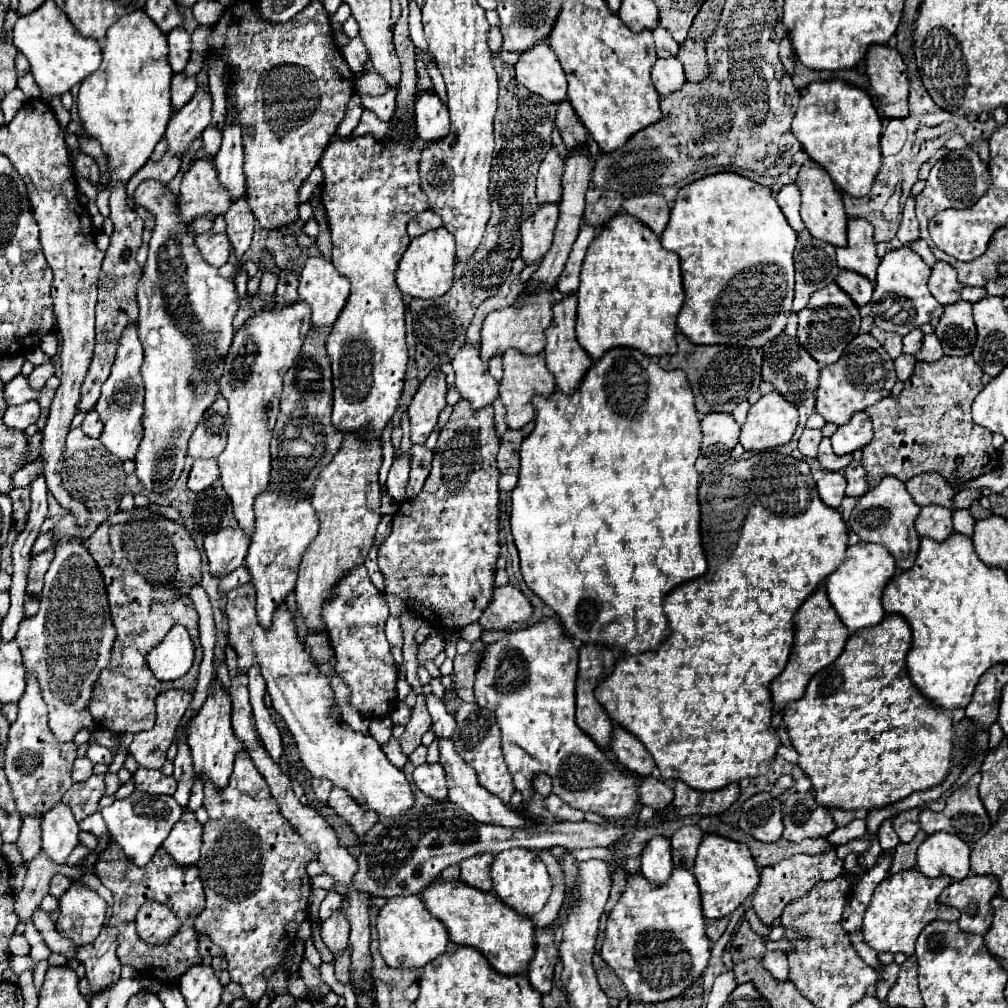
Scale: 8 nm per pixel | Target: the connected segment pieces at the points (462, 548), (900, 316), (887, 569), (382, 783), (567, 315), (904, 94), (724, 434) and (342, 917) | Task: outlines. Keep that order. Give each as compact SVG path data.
M464 398L454 406L448 424L442 428L438 444L434 448L434 462L430 478L422 492L400 504L392 532L378 552L378 566L386 580L384 592L400 596L412 610L418 610L428 622L446 628L460 630L476 622L482 610L490 602L494 590L494 572L500 552L499 544L499 487L500 472L496 468L500 438L494 426L494 408L486 406L474 410Z
M908 246L886 252L886 256L882 258L882 262L878 266L878 278L876 278L876 286L874 286L876 298L874 300L890 298L890 300L894 300L894 304L882 316L876 316L874 324L886 332L896 332L900 336L906 336L908 332L930 322L932 316L940 318L944 314L944 306L932 298L932 294L926 286L930 274L932 274L932 270Z
M858 542L846 550L844 562L826 578L826 590L832 606L836 608L840 620L846 624L850 632L870 628L882 622L882 592L890 578L894 578L894 574L896 562L886 548L870 542Z
M252 582L228 592L228 640L238 654L240 670L248 672L250 666L260 666L272 706L286 722L306 770L312 776L330 778L334 786L348 790L358 804L376 814L396 816L410 810L414 804L414 792L404 772L386 758L372 736L354 732L346 722L338 722L338 716L332 712L336 702L330 680L316 668L314 658L306 652L304 642L300 642L294 618L286 604L282 602L276 608L272 626L264 630L256 620L254 600L256 590Z
M572 294L572 296L564 296L564 300L554 306L554 320L546 328L546 340L548 342L546 342L546 348L544 348L546 366L556 380L556 388L564 394L572 394L574 390L578 390L582 378L586 376L586 372L594 364L594 360L578 344L576 334L574 334L574 326L576 326L576 296Z
M872 46L866 54L866 72L878 108L886 118L908 116L908 78L906 64L896 48Z
M708 414L702 420L702 456L710 462L724 464L738 444L740 426L732 414Z
M338 908L326 922L322 922L322 940L332 954L340 954L348 946L350 924L344 908Z

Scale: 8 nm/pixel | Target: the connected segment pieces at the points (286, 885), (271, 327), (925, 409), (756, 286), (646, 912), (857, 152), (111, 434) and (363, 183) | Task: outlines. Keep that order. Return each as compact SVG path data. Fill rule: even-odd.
M246 750L238 752L234 774L230 776L226 790L218 790L212 782L204 780L204 794L204 806L210 820L204 824L202 854L196 866L200 870L200 880L206 886L206 908L194 920L194 930L226 950L230 978L244 988L244 996L252 1004L256 1004L270 990L270 986L274 986L276 994L288 994L288 974L280 968L280 964L296 938L298 926L308 916L308 898L312 894L312 886L306 866L308 862L318 860L318 850L304 844L290 822L280 814L266 780L262 774L258 774ZM266 968L276 968L276 972L270 978L264 978Z
M294 302L292 306L264 310L248 318L234 336L230 354L226 356L224 376L218 382L220 394L230 404L228 446L218 456L220 478L232 500L238 526L246 530L248 536L254 532L254 498L270 484L270 438L278 416L282 376L294 364L304 338L312 328L310 312L306 302Z
M970 354L962 358L942 356L936 362L916 362L914 374L904 382L904 390L896 398L880 400L870 406L870 410L866 410L874 424L874 442L872 446L866 446L862 466L866 468L872 488L878 486L880 480L886 476L896 476L906 482L926 470L938 470L948 482L962 488L964 482L974 480L1000 466L1000 454L992 446L992 434L986 428L974 424L970 414L974 398L984 388L984 384L980 382L982 374L982 368L974 362Z
M722 172L704 176L678 190L670 222L660 240L666 250L680 256L686 304L678 314L678 328L694 344L732 344L762 348L786 326L794 298L794 246L796 232L786 222L774 194L740 174Z
M674 868L670 880L664 884L650 884L640 872L630 874L620 900L608 916L600 956L628 988L628 1000L638 998L646 1004L664 1002L678 996L686 986L698 980L710 960L710 940L706 936L706 920L702 918L700 892L694 874L686 868Z
M818 80L808 84L792 120L792 134L808 156L830 174L840 190L858 196L870 192L880 170L880 132L882 122L870 96L842 80Z
M130 324L124 328L120 346L116 352L116 360L112 366L112 374L102 386L100 400L96 404L96 412L100 414L104 422L104 432L100 436L102 444L120 460L130 460L134 458L138 444L144 436L142 430L142 412L144 412L144 382L140 374L140 366L144 362L144 348L138 338L138 326Z
M394 114L398 126L390 128L384 140L376 140L370 134L352 140L336 138L320 160L320 168L324 170L322 204L328 214L332 236L332 264L352 282L350 298L326 342L334 372L332 422L340 430L354 432L372 424L376 436L382 434L398 408L408 364L404 328L406 306L394 282L394 272L410 244L406 232L410 220L396 218L428 210L418 174L424 144L418 136L410 144L402 144L400 138L394 138L394 134L408 136L402 126L410 122L410 116L412 114L402 120Z

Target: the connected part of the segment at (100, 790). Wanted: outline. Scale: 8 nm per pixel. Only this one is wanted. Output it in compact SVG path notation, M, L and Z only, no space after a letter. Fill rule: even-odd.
M94 774L84 782L76 782L70 786L70 790L62 796L62 802L66 802L72 808L72 814L78 822L88 818L98 810L98 802L104 796L106 784L104 774Z

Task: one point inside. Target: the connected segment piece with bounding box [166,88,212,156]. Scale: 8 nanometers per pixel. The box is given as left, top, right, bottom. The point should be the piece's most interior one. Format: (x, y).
(188, 122)

